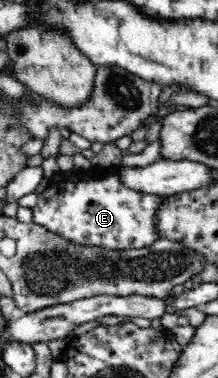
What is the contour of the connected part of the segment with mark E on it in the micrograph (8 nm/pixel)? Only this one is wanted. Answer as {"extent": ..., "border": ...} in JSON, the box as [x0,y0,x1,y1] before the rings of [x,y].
{"extent":[31,167,164,250],"border":[[[118,167],[110,172],[100,171],[58,171],[44,191],[37,196],[36,205],[31,208],[33,221],[48,229],[51,233],[62,235],[64,239],[76,242],[80,245],[94,245],[108,247],[108,249],[132,250],[150,246],[159,238],[159,232],[155,228],[155,216],[157,208],[161,205],[164,196],[157,194],[144,194],[126,188],[117,175]]]}

